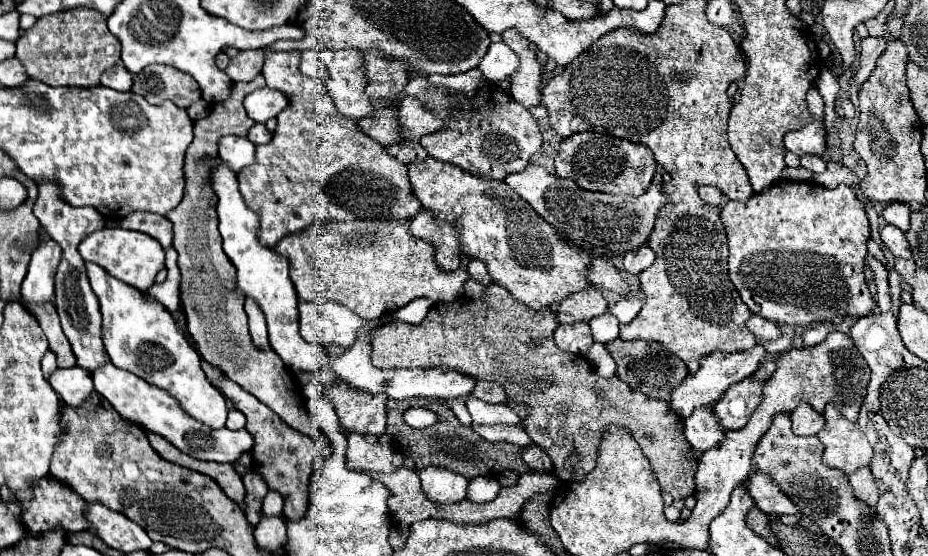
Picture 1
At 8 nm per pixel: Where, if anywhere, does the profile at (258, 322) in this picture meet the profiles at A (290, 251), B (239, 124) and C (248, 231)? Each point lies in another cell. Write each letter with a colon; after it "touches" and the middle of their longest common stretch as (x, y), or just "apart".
A: apart
B: touches (249, 331)
C: touches (263, 316)

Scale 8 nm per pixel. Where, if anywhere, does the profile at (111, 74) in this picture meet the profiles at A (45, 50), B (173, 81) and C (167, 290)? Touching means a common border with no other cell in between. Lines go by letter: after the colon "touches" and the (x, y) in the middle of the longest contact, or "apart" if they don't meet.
A: touches (105, 70)
B: touches (132, 81)
C: apart

